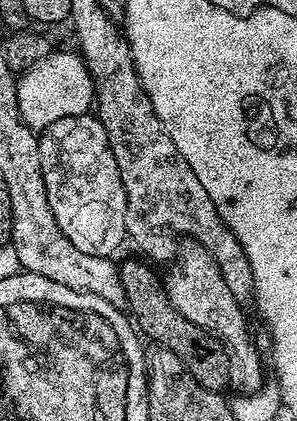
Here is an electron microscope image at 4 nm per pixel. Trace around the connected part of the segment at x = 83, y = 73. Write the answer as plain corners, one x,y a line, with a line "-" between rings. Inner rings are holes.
52,50
48,57
21,73
17,81
17,102
22,120
36,132
41,132
60,118
85,115
96,98
93,76
77,51

